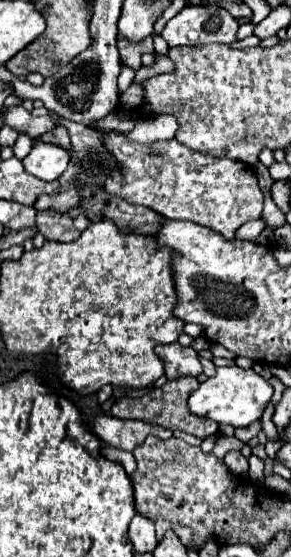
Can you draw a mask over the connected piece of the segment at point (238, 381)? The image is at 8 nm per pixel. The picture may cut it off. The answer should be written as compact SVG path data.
M231 365L231 367L217 367L217 373L209 377L205 383L201 383L199 389L193 391L187 403L191 413L209 417L219 425L247 427L249 423L257 421L263 415L271 397L273 397L273 387L269 385L267 379L263 379L253 369L241 369L237 365Z

